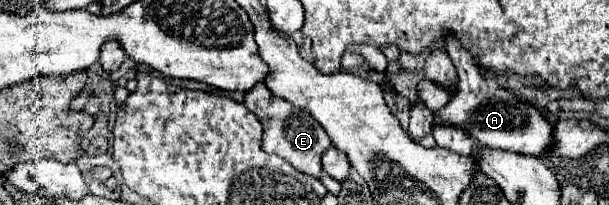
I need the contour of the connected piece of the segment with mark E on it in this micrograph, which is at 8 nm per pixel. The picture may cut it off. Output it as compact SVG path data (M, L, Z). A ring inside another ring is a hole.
M260 83L254 85L246 95L244 95L244 105L258 117L258 121L262 121L262 151L266 153L274 153L282 159L286 159L294 169L312 175L312 177L320 177L322 173L322 153L326 149L330 149L330 139L326 137L326 131L322 129L322 125L318 125L318 121L314 121L314 117L310 117L310 113L306 113L306 109L298 109L294 105L290 105L290 101L276 97L274 93L270 93L270 89Z

